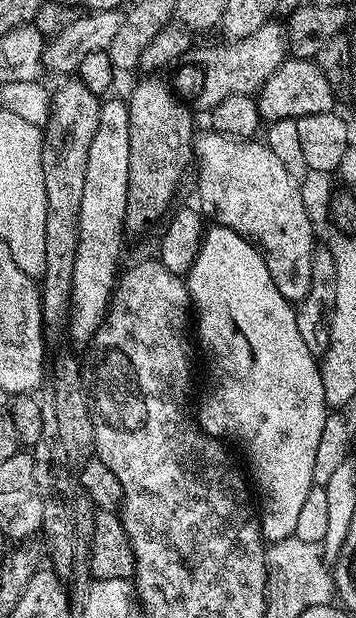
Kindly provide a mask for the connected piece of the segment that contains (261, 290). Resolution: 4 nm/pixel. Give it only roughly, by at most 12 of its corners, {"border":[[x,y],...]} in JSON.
{"border":[[218,224],[185,276],[263,537],[294,535],[329,413],[296,307]]}

